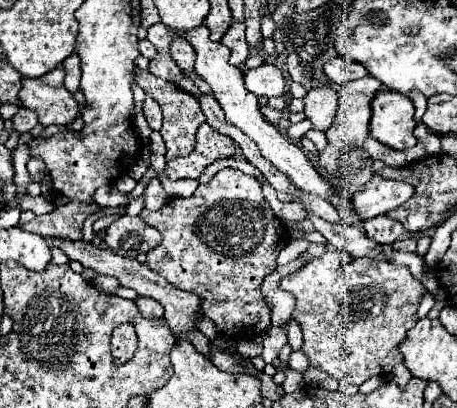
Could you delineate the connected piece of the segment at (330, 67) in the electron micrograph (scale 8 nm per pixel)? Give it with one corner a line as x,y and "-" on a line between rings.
341,56
331,58
331,62
327,62
323,66
323,72
335,84
345,84
345,82
351,82
351,80
357,80
357,78
367,76
367,68
359,66
357,62
347,60
347,58
341,58

